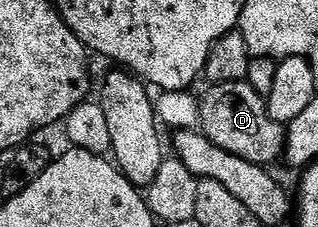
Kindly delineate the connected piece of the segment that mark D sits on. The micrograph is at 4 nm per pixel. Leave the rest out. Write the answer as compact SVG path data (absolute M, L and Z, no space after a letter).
M216 83L199 99L199 127L213 145L233 153L259 167L267 167L284 158L285 127L275 123L267 111L267 100L248 83Z

